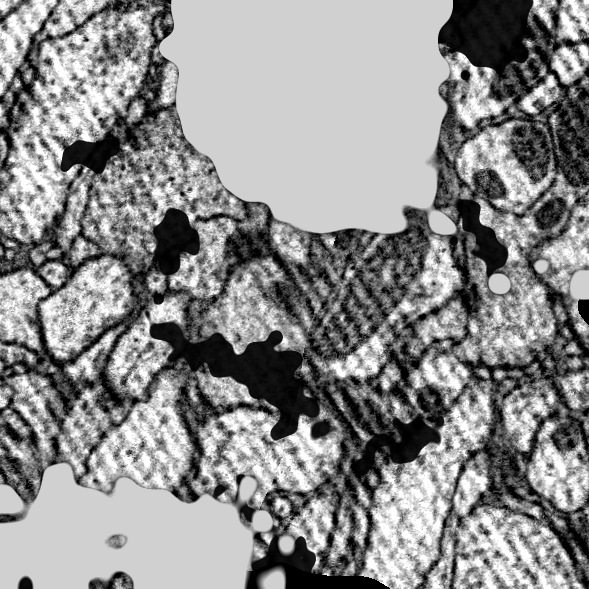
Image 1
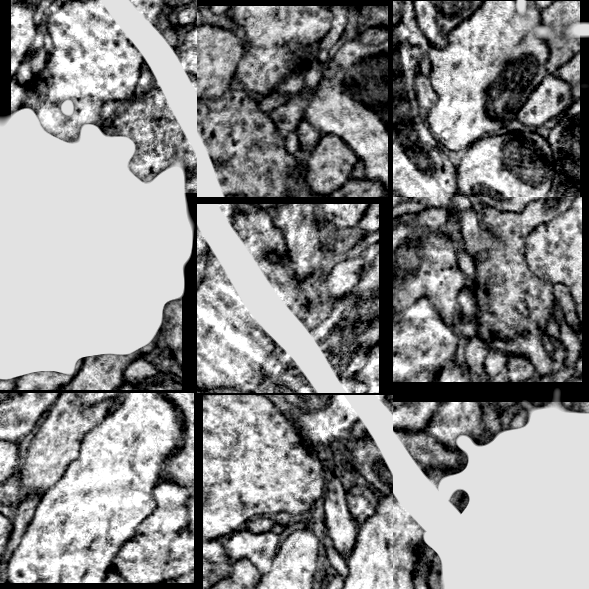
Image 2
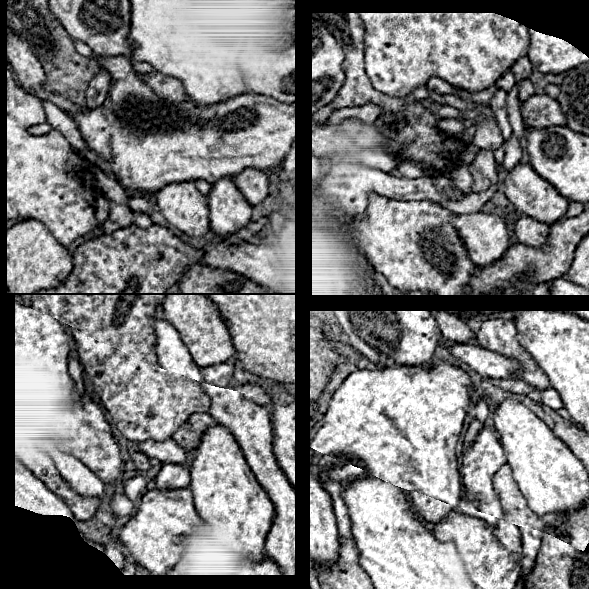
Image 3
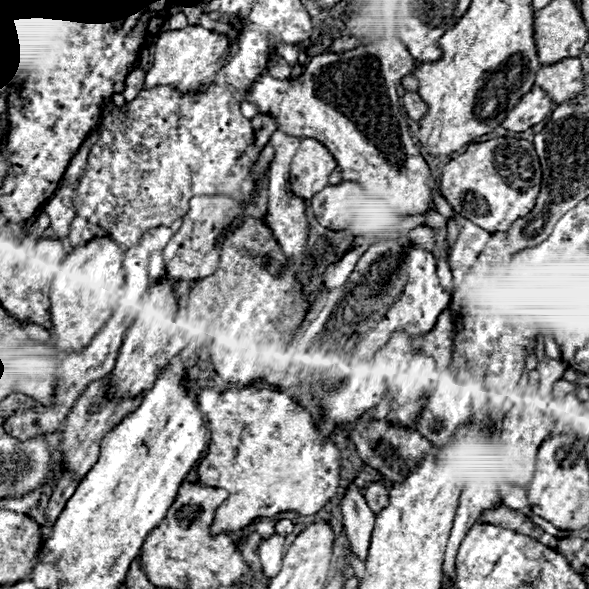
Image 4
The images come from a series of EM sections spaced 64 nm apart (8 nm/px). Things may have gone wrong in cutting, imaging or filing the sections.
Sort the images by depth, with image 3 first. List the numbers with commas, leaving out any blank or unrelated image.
3, 2, 4, 1

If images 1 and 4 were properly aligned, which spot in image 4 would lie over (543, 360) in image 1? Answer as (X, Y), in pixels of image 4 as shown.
(527, 380)

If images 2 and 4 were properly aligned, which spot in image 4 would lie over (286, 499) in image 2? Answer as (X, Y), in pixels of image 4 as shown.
(296, 495)

